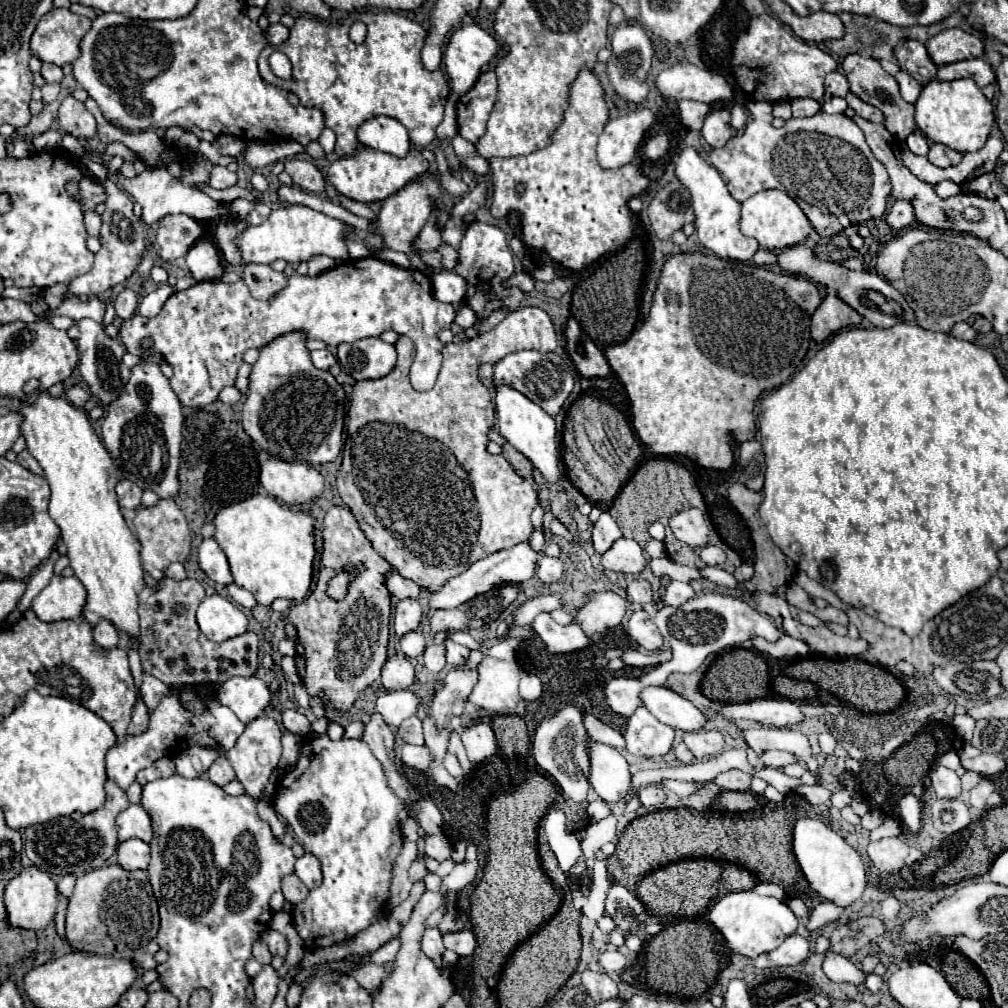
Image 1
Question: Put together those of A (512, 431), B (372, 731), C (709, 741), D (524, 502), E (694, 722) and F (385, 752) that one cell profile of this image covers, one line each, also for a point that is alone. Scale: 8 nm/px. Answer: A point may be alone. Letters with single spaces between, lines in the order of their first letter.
A
B F
C
D
E

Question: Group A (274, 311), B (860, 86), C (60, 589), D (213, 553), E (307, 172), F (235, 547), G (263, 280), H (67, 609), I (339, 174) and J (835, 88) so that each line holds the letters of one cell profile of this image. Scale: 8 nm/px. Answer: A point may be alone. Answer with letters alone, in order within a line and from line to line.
A
B
C H
D
E
F
G
I
J

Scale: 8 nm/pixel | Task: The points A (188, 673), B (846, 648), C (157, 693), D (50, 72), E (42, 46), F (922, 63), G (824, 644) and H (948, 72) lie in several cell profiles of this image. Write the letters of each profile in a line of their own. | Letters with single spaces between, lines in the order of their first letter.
A
B G
C
D
E
F
H

